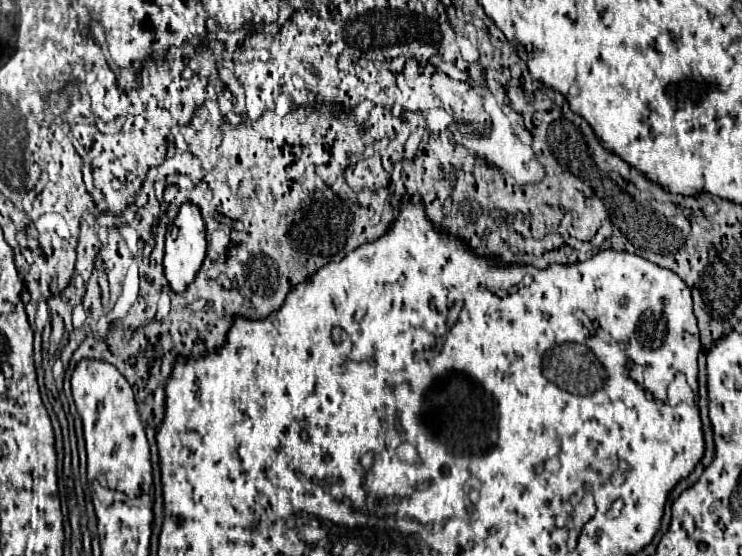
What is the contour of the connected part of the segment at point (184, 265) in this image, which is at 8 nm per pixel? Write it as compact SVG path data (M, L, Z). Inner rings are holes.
M183 204L173 226L177 228L177 238L173 240L171 238L171 232L167 234L167 240L165 240L165 260L163 260L163 266L165 266L165 278L171 286L173 292L181 294L185 292L185 288L193 282L195 274L199 272L203 260L205 260L205 254L207 254L207 242L205 242L205 224L203 224L203 218L201 218L201 212L197 206L193 204Z

